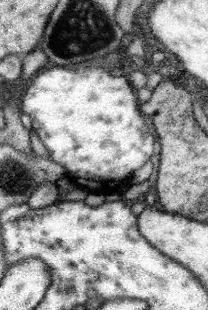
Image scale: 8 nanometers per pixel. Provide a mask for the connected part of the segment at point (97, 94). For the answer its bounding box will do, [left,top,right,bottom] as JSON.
[19,66,153,192]

